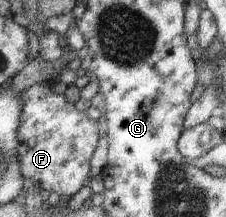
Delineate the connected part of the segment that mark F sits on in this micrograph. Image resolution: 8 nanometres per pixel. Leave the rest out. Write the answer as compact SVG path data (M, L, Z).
M35 83L19 95L24 102L19 127L19 158L23 176L28 181L26 189L33 183L38 190L70 197L84 185L92 185L96 173L92 167L92 153L99 138L97 122L44 83Z

